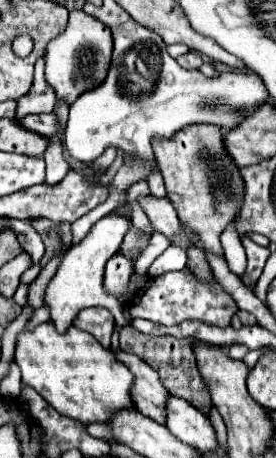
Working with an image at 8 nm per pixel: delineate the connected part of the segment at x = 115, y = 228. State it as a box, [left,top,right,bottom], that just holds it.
[45,213,131,333]

